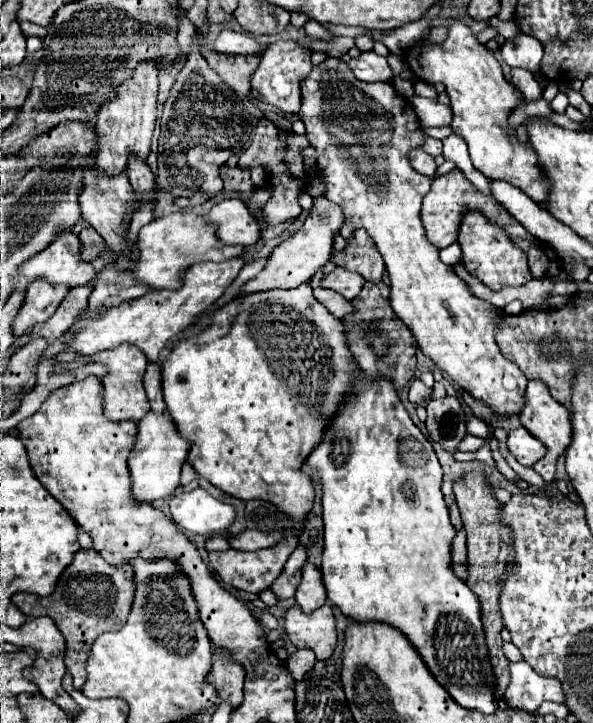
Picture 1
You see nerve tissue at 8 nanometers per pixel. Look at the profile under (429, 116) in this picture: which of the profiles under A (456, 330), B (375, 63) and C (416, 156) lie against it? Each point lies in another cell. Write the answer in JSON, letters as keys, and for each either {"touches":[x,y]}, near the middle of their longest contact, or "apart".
{"A":{"touches":[416,114]},"B":"apart","C":"apart"}

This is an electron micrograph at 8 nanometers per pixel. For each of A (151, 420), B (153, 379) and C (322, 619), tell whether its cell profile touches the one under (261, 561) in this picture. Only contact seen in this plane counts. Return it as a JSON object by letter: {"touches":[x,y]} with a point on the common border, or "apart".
{"A":{"touches":[181,434]},"B":{"touches":[162,387]},"C":"apart"}

